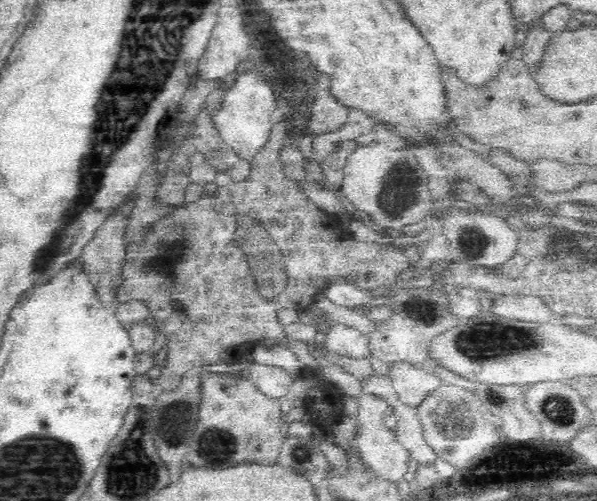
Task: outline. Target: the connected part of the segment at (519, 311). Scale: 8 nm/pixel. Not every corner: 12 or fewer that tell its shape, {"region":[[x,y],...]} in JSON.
{"region":[[505,295],[493,313],[519,321],[551,321],[539,295]]}

